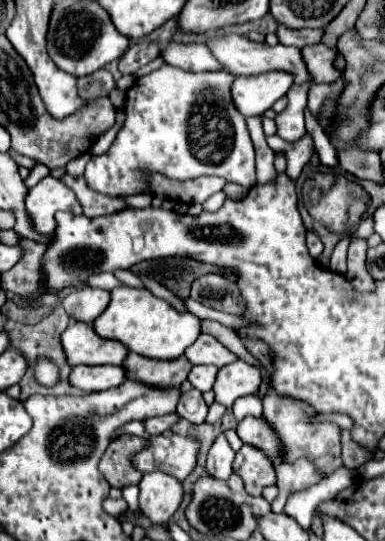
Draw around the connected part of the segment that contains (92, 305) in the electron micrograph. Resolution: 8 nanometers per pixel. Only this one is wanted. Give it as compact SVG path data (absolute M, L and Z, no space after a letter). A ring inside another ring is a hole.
M82 287L66 297L60 298L57 294L46 294L40 297L41 305L51 305L51 303L62 303L66 313L78 321L92 323L106 307L110 301L110 291L106 289L94 289L94 287Z

